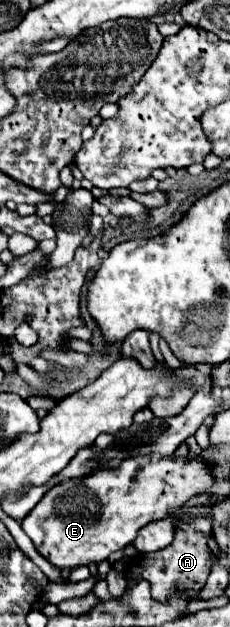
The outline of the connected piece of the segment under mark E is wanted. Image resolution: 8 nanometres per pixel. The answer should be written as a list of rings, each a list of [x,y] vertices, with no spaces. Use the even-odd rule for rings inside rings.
[[[129,457],[117,469],[91,471],[87,481],[69,479],[51,487],[21,521],[21,527],[49,563],[59,569],[73,569],[91,561],[99,563],[113,551],[125,549],[141,527],[167,517],[171,509],[181,509],[213,483],[213,463],[203,457]]]

